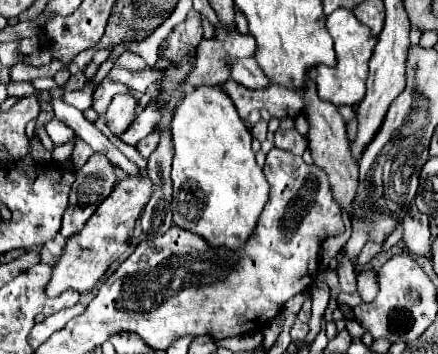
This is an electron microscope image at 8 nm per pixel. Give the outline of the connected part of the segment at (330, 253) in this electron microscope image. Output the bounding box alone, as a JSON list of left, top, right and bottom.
[321,210,351,265]

